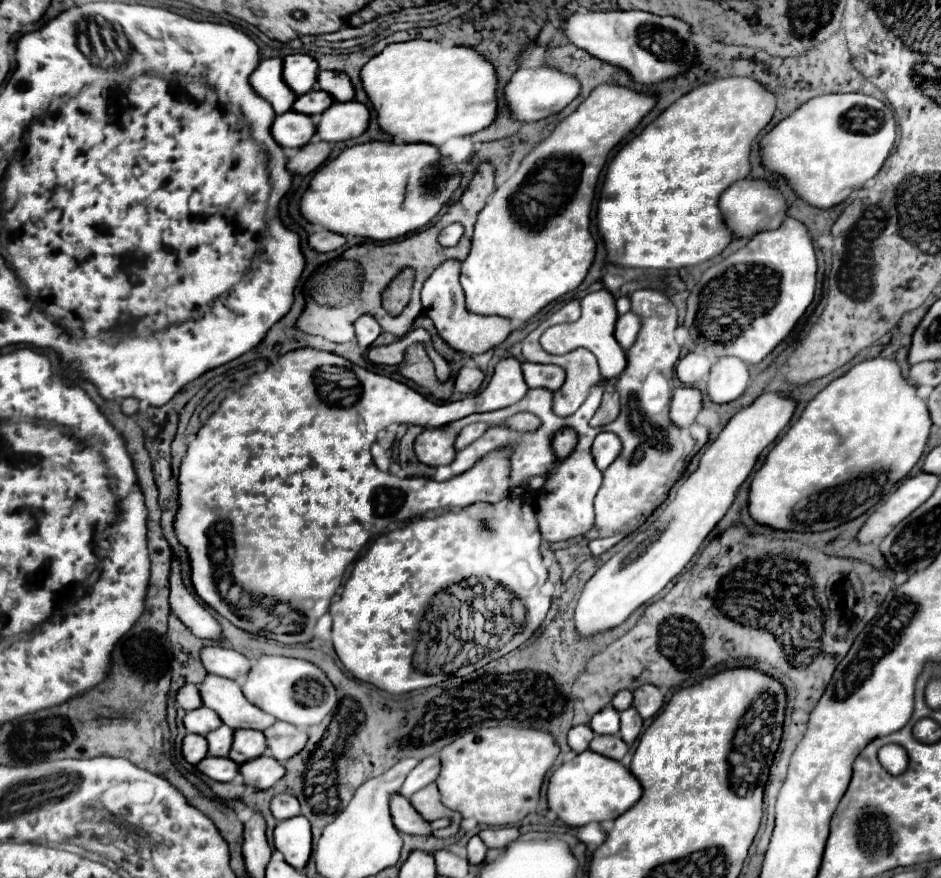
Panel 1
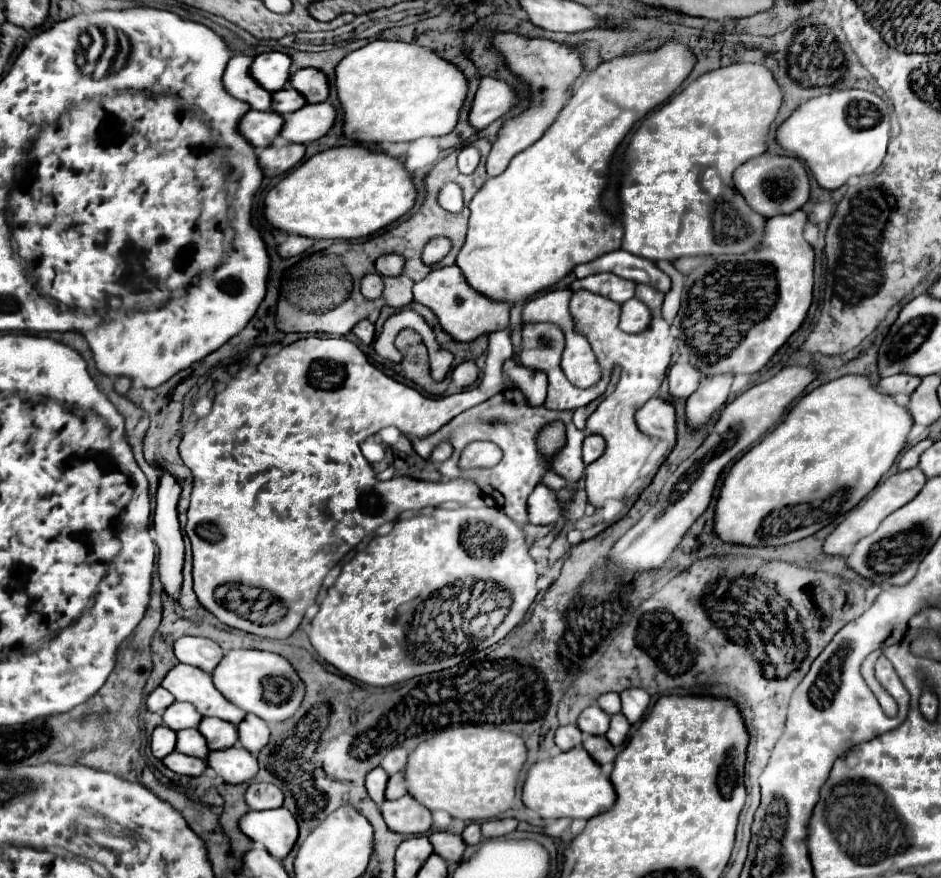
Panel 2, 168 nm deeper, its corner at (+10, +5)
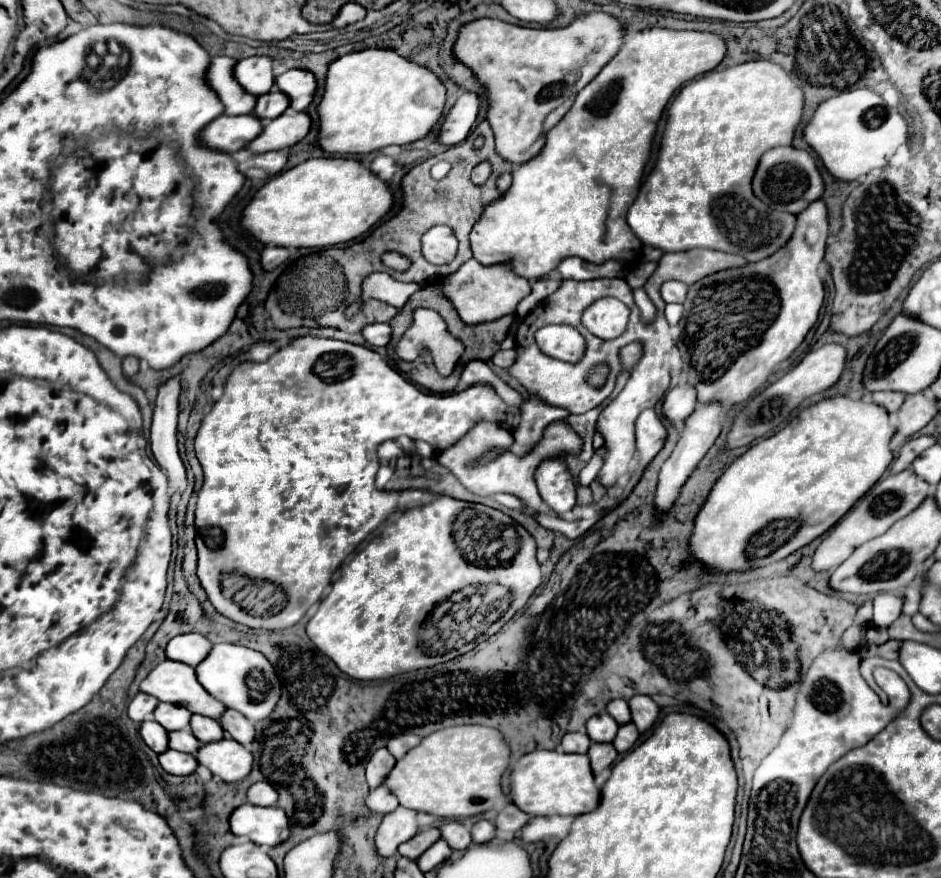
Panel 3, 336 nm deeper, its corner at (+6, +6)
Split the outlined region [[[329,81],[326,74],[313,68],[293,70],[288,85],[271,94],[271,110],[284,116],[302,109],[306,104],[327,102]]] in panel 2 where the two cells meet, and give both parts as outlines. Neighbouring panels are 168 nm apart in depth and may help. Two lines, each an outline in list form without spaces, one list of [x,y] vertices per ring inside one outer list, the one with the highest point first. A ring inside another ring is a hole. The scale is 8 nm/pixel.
[[[313,68],[293,70],[288,78],[288,86],[298,91],[307,104],[327,102],[329,81],[326,74]]]
[[[288,85],[271,94],[271,110],[277,115],[284,116],[287,113],[294,113],[306,104],[302,95],[299,95],[298,91],[291,89]]]

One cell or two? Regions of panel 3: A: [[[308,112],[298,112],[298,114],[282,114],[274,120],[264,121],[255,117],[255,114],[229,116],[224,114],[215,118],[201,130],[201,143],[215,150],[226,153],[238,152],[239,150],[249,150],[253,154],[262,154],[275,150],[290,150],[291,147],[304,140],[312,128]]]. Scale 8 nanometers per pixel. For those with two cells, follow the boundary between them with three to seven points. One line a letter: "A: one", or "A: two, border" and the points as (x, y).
A: two, border (264, 121), (261, 133), (247, 148)

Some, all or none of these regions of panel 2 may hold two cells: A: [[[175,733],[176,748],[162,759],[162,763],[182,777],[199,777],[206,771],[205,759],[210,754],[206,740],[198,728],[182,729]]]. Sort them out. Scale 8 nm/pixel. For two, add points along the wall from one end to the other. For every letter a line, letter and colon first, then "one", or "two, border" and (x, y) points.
A: two, border (174, 752), (198, 756), (204, 760)

